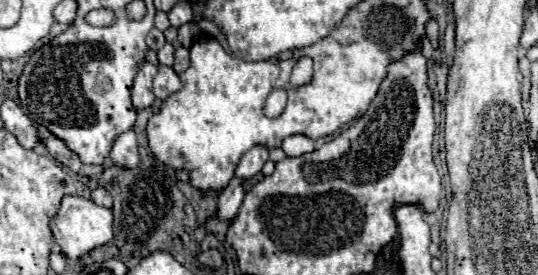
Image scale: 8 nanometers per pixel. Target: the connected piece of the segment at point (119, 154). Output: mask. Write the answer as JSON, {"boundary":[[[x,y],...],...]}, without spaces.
{"boundary":[[[128,129],[116,137],[116,143],[112,145],[112,151],[110,151],[110,159],[114,165],[120,165],[120,167],[128,167],[128,169],[138,167],[138,163],[140,163],[138,141],[136,141],[136,133],[132,129]]]}

